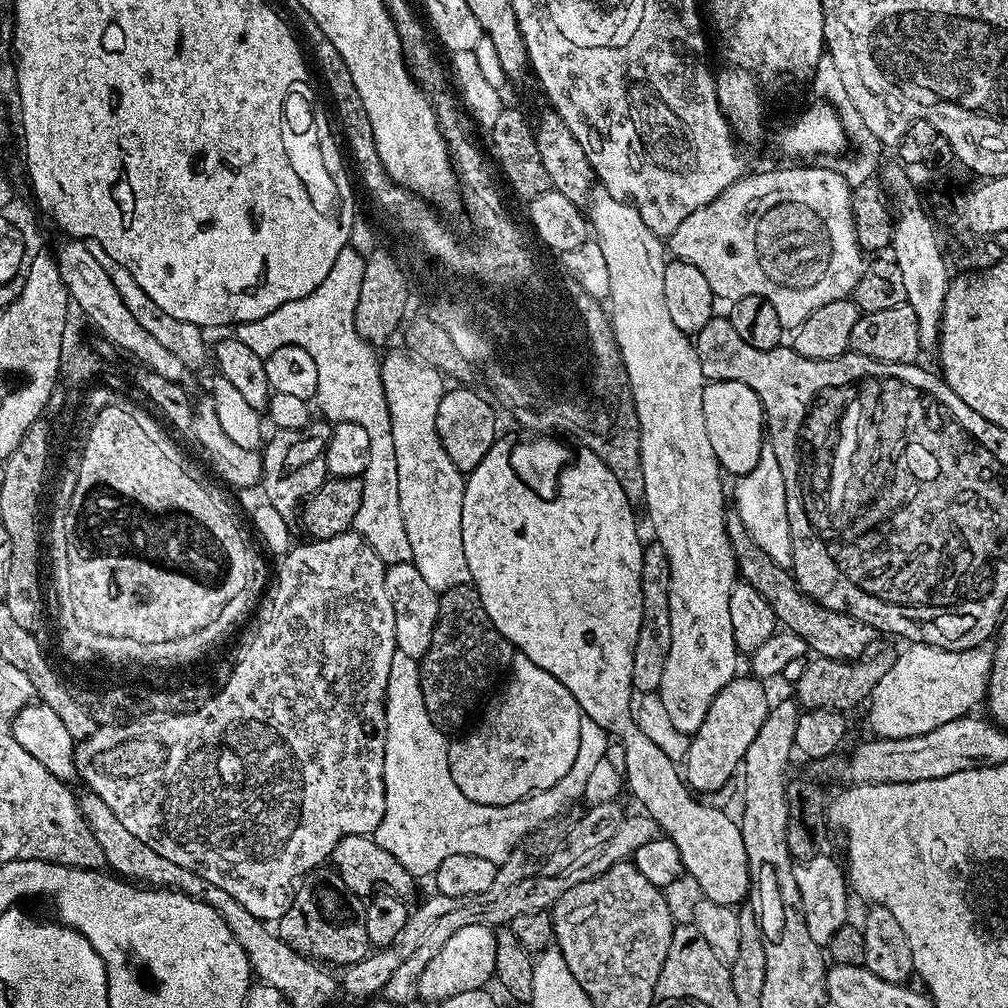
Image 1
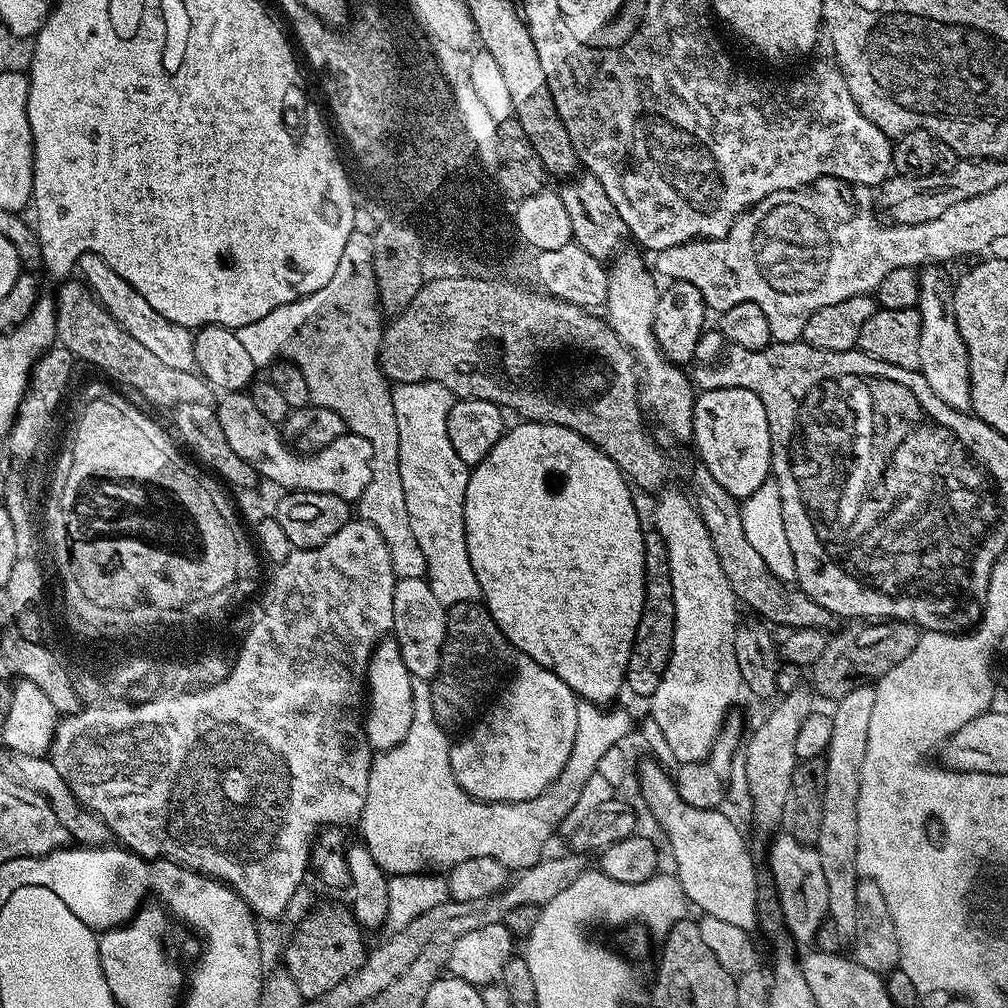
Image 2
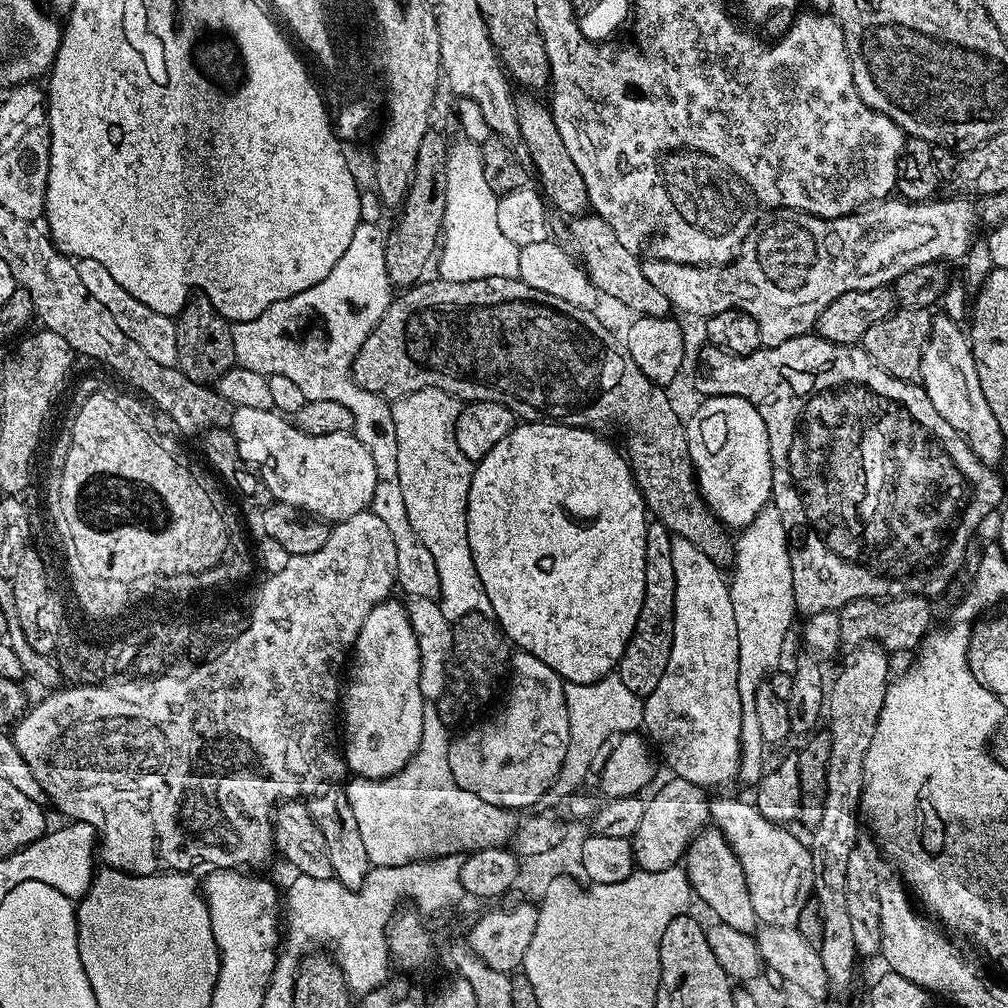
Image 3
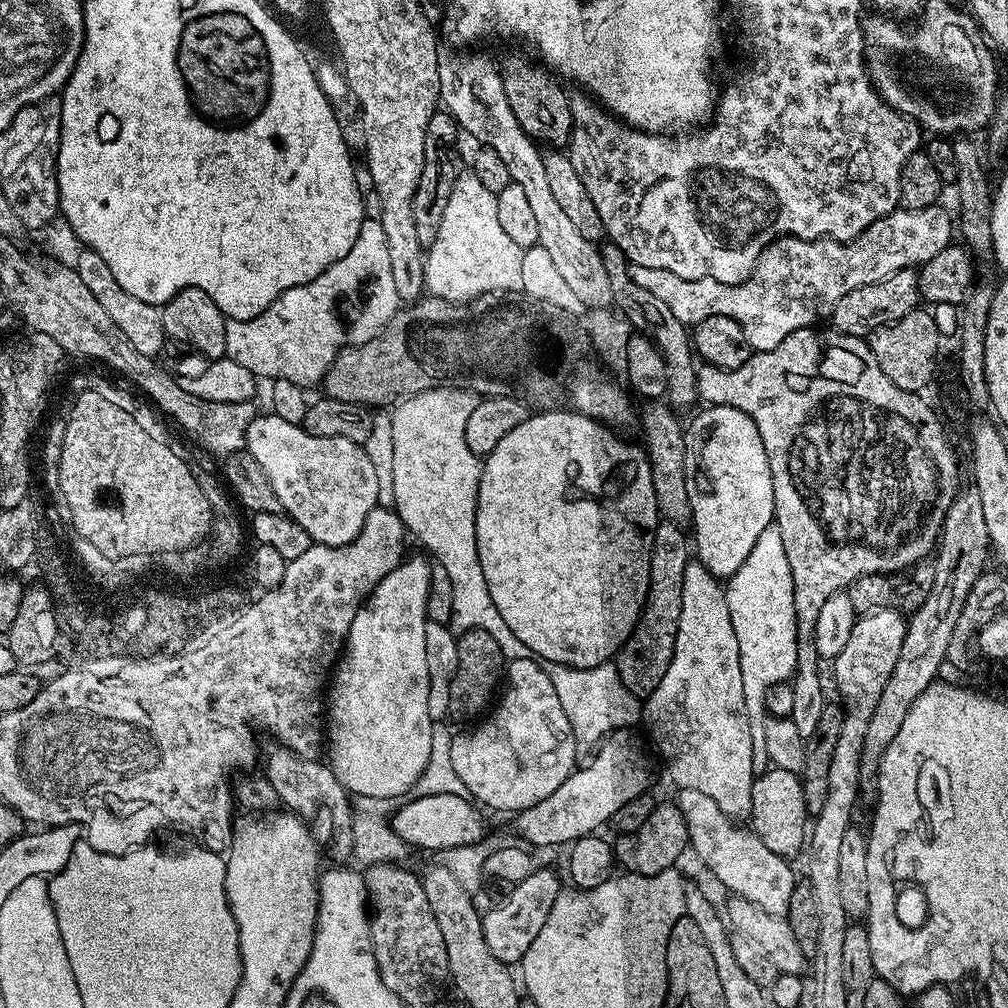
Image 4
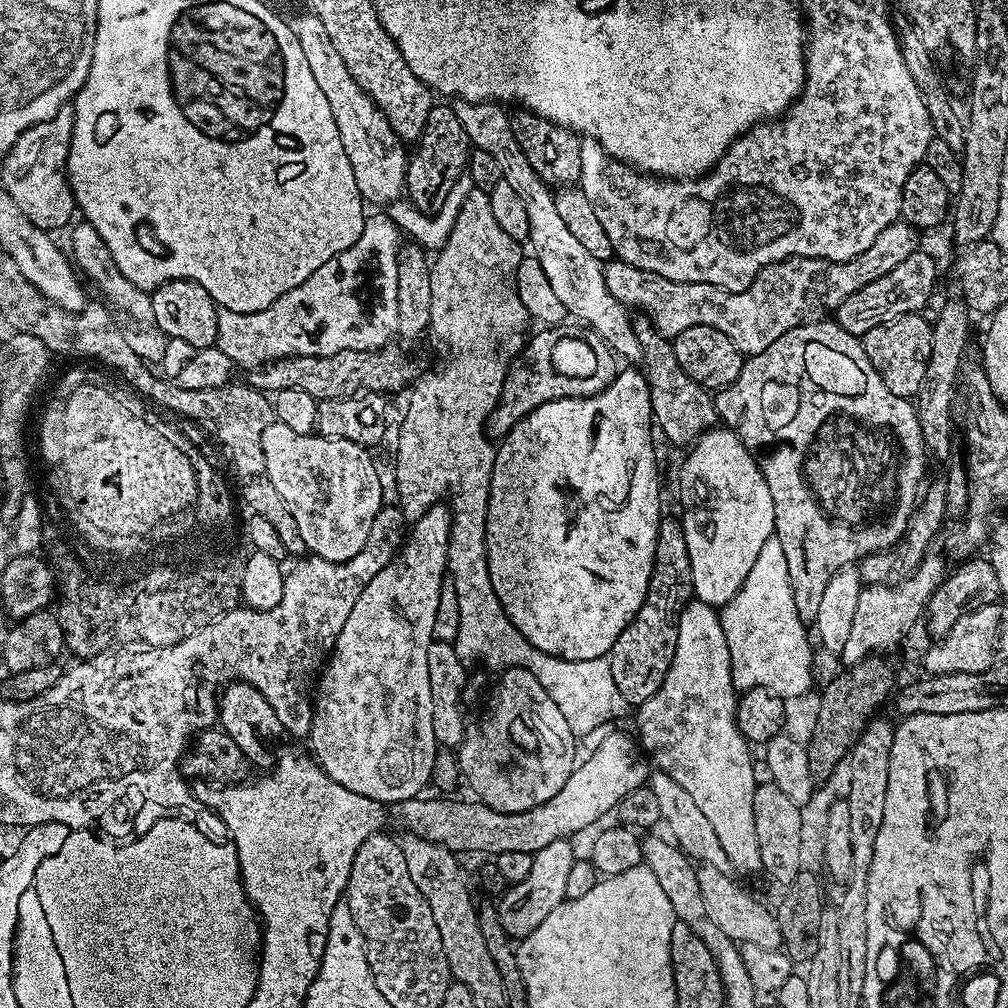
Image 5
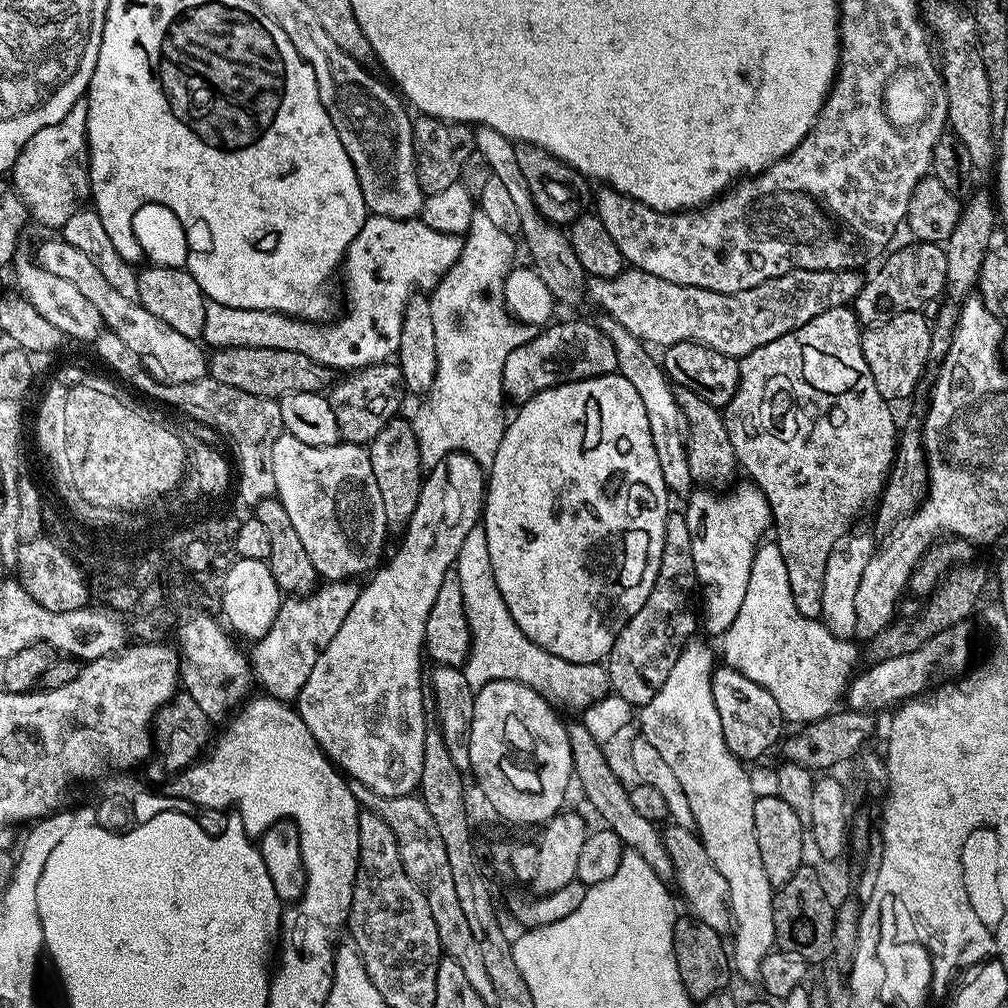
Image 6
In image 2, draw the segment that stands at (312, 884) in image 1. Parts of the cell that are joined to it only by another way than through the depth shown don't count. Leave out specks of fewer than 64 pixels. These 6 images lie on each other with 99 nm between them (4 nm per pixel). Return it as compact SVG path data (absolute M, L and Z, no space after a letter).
M317 903L312 911L295 925L296 933L284 952L284 964L287 974L294 978L294 986L304 995L305 1001L318 998L319 995L333 989L364 963L366 947L360 941L362 929L356 923L351 907L344 904Z

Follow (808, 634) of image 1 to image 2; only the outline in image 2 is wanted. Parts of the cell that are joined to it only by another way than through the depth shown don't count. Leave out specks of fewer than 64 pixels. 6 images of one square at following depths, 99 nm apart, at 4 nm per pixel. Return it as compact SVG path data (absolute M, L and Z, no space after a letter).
M696 466L692 472L691 495L694 497L696 509L700 511L702 522L706 522L706 530L710 534L710 542L714 542L714 554L718 554L718 562L722 566L722 574L726 574L726 582L734 590L737 601L741 605L749 604L757 617L763 618L769 625L781 624L784 630L798 628L831 629L838 617L826 606L818 606L818 602L810 599L805 592L797 590L782 582L769 570L762 554L746 542L746 529L742 527L741 501L731 496L726 486L718 486L718 482L702 466Z

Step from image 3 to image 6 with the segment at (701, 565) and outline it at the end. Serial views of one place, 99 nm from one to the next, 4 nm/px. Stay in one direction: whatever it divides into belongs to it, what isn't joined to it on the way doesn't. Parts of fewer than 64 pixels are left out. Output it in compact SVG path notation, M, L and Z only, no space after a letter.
M690 642L682 650L678 662L670 669L666 682L662 682L662 690L650 698L639 709L639 735L650 742L650 746L658 749L658 755L670 765L670 770L678 777L682 785L682 794L686 794L686 802L690 802L692 823L701 842L706 846L706 854L710 862L726 878L728 887L728 906L730 909L730 936L736 939L736 945L731 945L730 959L735 975L744 980L755 981L760 974L762 958L773 951L776 944L774 930L774 914L772 913L772 898L774 889L766 878L759 853L758 838L754 822L754 804L758 797L757 790L752 789L752 780L748 777L745 761L736 757L729 750L722 734L722 718L718 718L718 706L714 706L714 690L712 689L712 674L718 660L712 657L712 652L704 644Z

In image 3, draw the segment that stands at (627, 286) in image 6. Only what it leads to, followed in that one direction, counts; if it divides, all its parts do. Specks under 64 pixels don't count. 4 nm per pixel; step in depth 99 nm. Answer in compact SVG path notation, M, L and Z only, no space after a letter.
M889 198L861 208L859 212L829 220L811 216L796 208L778 208L769 212L752 229L740 245L738 255L726 264L705 266L645 259L642 274L646 274L646 278L661 294L666 294L673 309L681 308L692 316L707 318L731 308L748 312L754 322L758 322L761 345L773 348L795 336L811 333L815 329L818 314L822 314L822 310L826 310L834 298L842 298L842 294L850 290L870 290L891 285L902 274L906 274L906 270L914 270L914 266L959 261L977 235L976 208L972 205L975 203L968 198L940 199L909 202L903 198Z

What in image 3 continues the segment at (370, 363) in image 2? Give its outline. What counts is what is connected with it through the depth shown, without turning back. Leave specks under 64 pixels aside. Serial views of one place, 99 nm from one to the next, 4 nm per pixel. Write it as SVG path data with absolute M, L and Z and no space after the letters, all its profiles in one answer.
M363 222L354 230L354 238L350 238L350 246L338 258L338 262L322 278L322 282L312 284L302 294L294 294L282 302L274 302L258 318L249 320L237 320L232 324L232 337L234 338L234 354L239 367L246 370L258 370L258 374L269 377L274 374L282 374L282 378L292 379L302 390L305 400L321 400L327 398L330 402L339 402L354 414L354 426L352 432L370 450L374 458L374 474L376 485L374 486L374 498L370 510L382 518L383 524L390 529L390 535L394 538L394 555L396 558L396 583L399 591L404 591L408 598L440 599L440 583L438 582L438 570L434 567L434 558L430 550L422 543L422 538L414 534L414 526L410 526L410 518L406 518L406 501L402 499L402 486L398 482L398 434L394 430L394 414L392 404L383 396L374 394L362 386L352 377L352 363L358 350L362 350L362 342L378 326L382 314L394 299L394 286L388 277L386 270L386 258L384 257L384 245L386 232L380 229L379 223L365 224Z

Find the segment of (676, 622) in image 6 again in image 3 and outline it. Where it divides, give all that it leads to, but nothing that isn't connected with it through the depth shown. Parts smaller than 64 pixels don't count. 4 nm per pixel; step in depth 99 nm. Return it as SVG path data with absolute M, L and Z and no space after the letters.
M659 522L649 523L646 530L646 590L642 598L642 610L638 614L638 622L634 626L634 634L630 634L630 642L622 654L618 665L618 678L626 682L626 687L633 694L647 698L654 694L658 682L662 682L662 674L666 674L666 662L670 662L670 646L674 642L674 561L673 534L668 527Z

